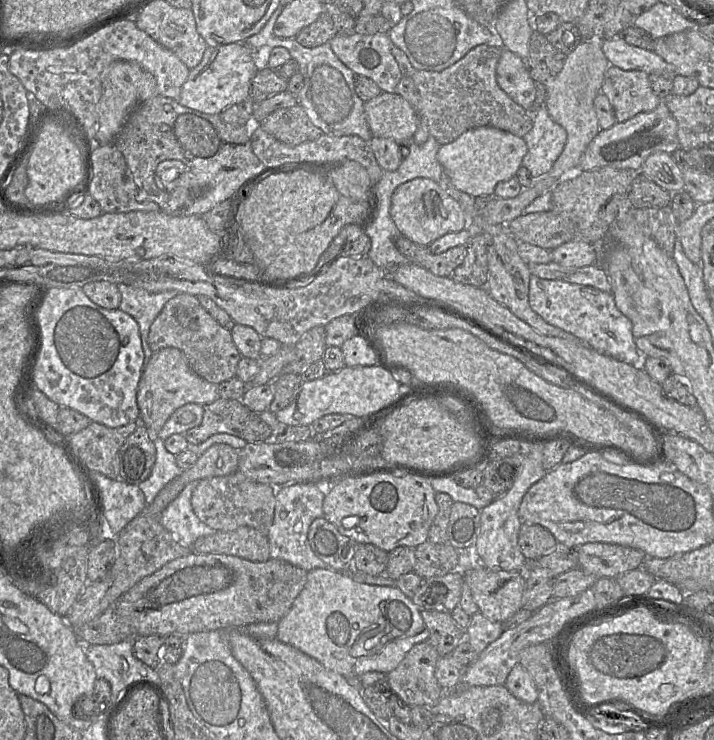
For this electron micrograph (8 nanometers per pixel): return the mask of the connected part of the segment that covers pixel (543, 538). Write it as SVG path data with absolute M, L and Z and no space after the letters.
M523 523L519 531L518 543L525 558L530 562L552 552L558 542L544 527Z

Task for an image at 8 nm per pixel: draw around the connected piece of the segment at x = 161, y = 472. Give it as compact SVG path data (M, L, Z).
M158 437L154 440L154 444L156 449L155 464L150 476L138 484L144 494L146 505L150 504L167 484L183 472L176 464L175 455L166 450L162 439Z

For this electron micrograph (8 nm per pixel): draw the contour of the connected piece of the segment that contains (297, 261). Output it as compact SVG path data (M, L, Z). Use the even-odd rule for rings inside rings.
M352 160L336 163L336 167L328 171L327 177L298 170L271 175L257 184L236 208L234 237L226 245L225 257L249 263L256 260L263 273L263 277L258 278L270 281L288 281L315 272L324 263L318 264L321 255L341 229L364 217L366 199L373 191L366 169Z

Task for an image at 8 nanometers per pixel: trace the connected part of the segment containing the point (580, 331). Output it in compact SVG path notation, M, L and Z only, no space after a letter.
M531 276L529 305L547 323L585 342L597 352L633 365L639 356L632 334L632 323L617 308L612 293L589 286Z

